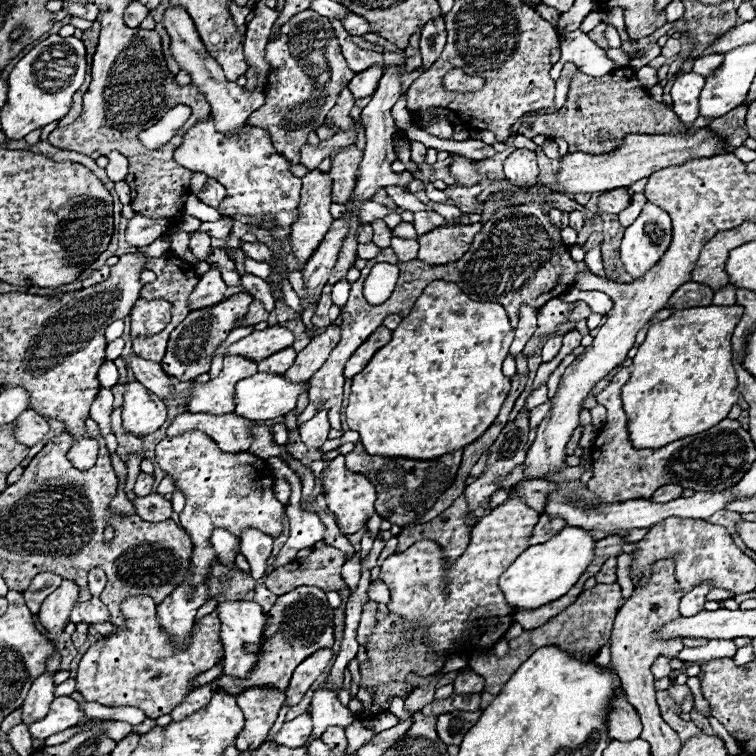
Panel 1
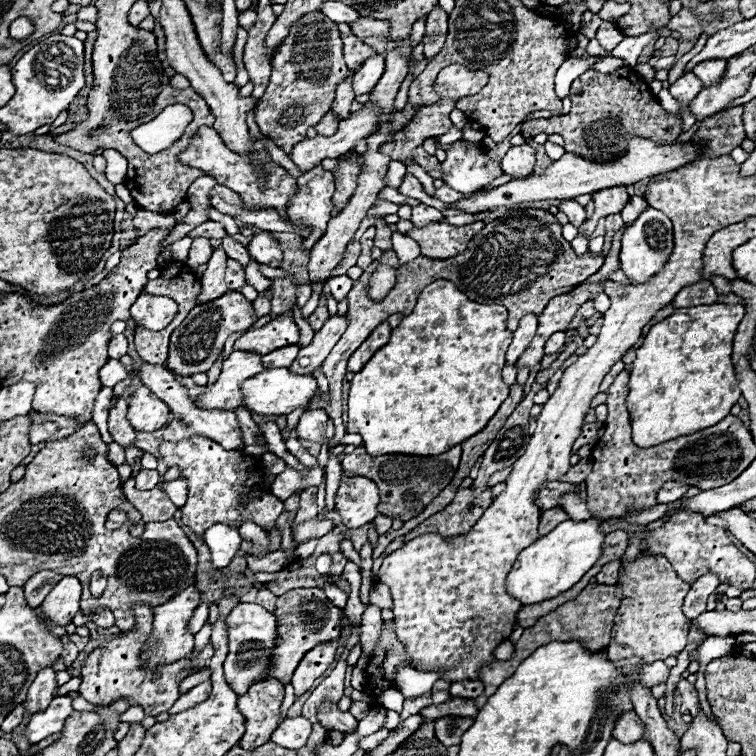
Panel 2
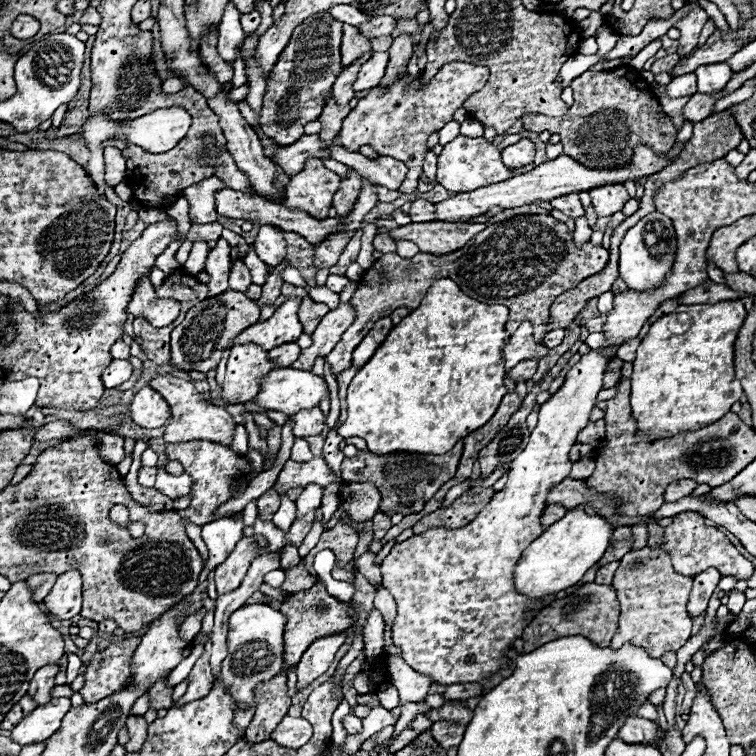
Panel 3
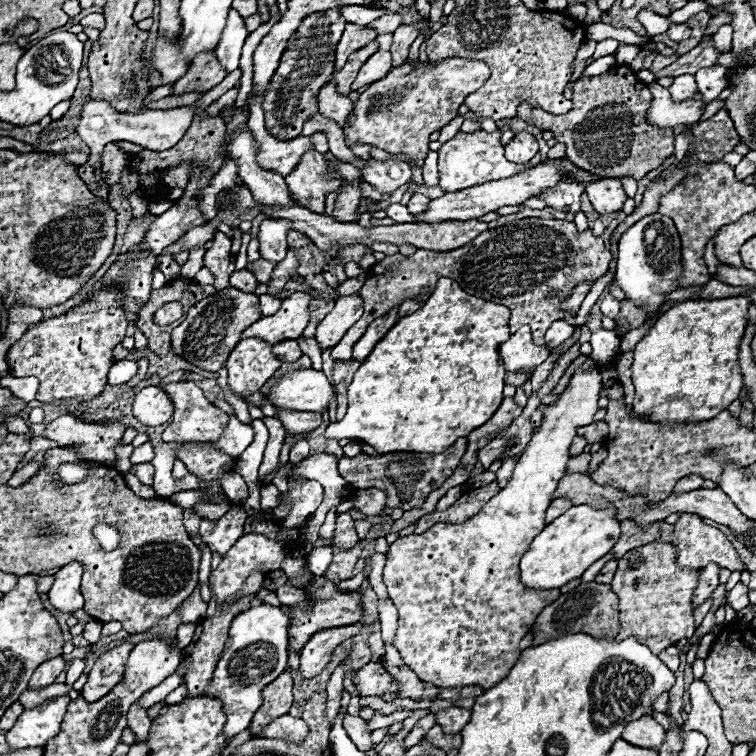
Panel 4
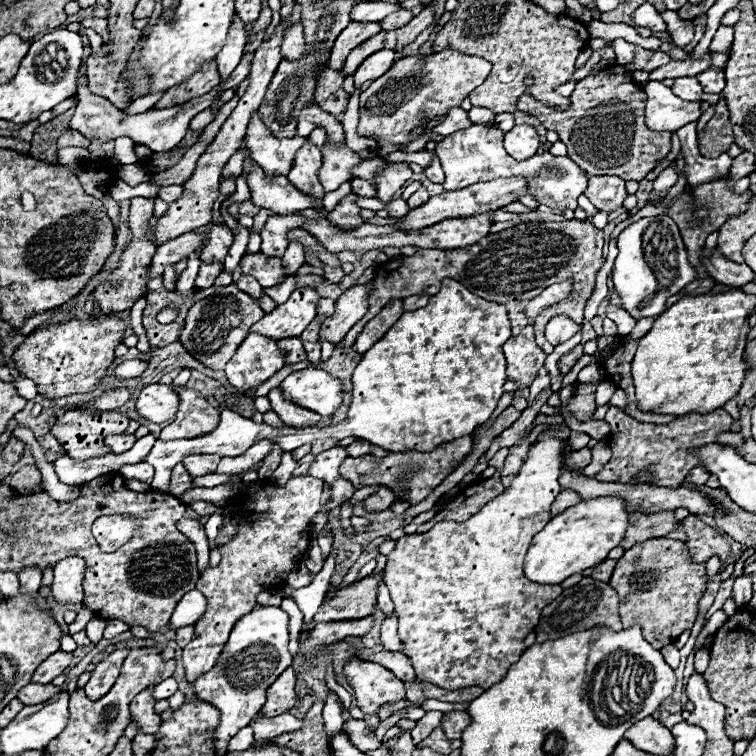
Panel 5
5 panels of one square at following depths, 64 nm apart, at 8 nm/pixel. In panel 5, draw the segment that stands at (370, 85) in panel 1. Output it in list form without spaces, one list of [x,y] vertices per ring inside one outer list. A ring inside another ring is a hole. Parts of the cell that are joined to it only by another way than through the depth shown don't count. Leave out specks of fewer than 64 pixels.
[[[378,50],[374,54],[370,54],[370,58],[366,58],[366,62],[362,62],[362,66],[358,66],[356,74],[354,74],[354,86],[362,86],[364,82],[372,82],[376,78],[380,78],[386,70],[390,70],[390,66],[394,64],[394,50]]]

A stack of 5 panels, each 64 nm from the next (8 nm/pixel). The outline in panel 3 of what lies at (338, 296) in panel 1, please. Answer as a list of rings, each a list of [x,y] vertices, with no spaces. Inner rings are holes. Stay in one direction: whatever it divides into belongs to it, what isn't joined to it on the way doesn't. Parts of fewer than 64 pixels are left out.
[[[330,274],[328,280],[326,280],[326,286],[328,286],[332,292],[336,292],[336,294],[340,294],[348,284],[350,284],[350,278],[338,276],[338,274]]]

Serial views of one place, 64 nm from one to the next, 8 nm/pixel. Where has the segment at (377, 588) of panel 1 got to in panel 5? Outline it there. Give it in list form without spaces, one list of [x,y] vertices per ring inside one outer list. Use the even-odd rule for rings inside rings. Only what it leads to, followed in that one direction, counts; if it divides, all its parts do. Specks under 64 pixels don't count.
[[[392,612],[392,616],[384,614],[382,626],[380,626],[380,640],[382,640],[384,648],[390,650],[390,652],[402,650],[402,644],[400,644],[400,638],[398,638],[398,616],[396,616],[396,612]]]

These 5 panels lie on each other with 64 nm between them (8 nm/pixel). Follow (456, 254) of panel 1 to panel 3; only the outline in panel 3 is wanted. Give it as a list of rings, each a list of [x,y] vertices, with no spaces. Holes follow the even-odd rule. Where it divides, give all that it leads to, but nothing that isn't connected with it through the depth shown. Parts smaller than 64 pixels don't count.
[[[412,222],[408,226],[400,226],[390,230],[394,240],[410,240],[416,242],[420,252],[426,254],[450,254],[466,246],[466,242],[482,232],[484,224],[468,224],[468,222]]]

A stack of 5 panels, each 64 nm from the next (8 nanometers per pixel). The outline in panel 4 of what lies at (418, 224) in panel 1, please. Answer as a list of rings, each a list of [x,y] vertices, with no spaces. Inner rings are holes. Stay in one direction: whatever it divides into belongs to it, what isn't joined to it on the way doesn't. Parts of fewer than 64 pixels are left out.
[[[414,194],[414,196],[410,198],[408,210],[410,210],[412,216],[416,216],[416,214],[422,214],[422,212],[428,208],[428,204],[430,204],[430,200],[428,200],[426,196],[422,196],[422,194]]]

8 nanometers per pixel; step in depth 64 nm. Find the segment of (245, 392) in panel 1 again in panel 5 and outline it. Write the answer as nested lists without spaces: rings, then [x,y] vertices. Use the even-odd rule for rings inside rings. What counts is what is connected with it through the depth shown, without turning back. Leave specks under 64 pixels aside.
[[[306,368],[292,372],[280,384],[282,396],[322,416],[332,416],[342,402],[342,384],[320,368]]]

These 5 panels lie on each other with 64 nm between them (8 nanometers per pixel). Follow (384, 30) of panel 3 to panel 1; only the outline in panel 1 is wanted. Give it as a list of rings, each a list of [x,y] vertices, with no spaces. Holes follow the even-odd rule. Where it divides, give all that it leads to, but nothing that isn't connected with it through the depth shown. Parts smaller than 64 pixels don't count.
[[[346,14],[340,22],[350,36],[362,36],[368,32],[368,22],[358,14]]]

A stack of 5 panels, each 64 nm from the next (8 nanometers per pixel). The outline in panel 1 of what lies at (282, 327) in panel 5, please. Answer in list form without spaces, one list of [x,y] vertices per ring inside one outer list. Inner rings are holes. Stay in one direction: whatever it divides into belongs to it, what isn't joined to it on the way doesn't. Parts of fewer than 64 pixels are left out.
[[[280,326],[266,328],[266,330],[254,330],[250,336],[230,344],[224,350],[224,356],[242,356],[242,358],[250,358],[252,362],[260,362],[278,350],[290,348],[292,342],[294,342],[292,332]]]

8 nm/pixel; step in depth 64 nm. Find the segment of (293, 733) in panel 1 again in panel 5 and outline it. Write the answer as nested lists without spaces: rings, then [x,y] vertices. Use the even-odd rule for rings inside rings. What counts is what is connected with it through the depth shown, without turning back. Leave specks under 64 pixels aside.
[[[284,712],[274,718],[254,718],[250,728],[254,730],[254,738],[276,738],[280,734],[298,732],[302,728],[302,720],[294,718],[290,712]]]

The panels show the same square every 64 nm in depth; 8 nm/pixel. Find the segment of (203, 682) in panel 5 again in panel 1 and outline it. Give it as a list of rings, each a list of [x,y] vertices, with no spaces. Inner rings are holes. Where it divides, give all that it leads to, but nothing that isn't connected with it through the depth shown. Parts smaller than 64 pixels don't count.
[[[224,600],[218,602],[218,620],[220,620],[220,640],[224,644],[224,674],[246,678],[258,660],[258,646],[262,644],[262,630],[266,624],[266,614],[256,602],[248,600]]]

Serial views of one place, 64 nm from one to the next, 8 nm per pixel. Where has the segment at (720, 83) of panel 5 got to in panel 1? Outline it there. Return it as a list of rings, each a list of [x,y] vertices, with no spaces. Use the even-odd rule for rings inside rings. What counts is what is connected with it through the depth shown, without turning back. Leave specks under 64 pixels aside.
[[[706,54],[706,56],[702,56],[702,58],[698,58],[694,62],[694,70],[692,72],[708,76],[714,68],[718,68],[722,64],[722,58],[724,58],[724,54]]]

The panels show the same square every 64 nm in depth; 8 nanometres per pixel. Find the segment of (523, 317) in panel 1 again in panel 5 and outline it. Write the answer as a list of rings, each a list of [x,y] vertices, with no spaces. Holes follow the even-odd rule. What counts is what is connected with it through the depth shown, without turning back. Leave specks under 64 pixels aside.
[[[526,326],[518,336],[512,336],[502,350],[506,356],[507,378],[517,382],[519,388],[532,384],[538,368],[544,366],[548,356],[540,346],[536,346],[532,326]]]

